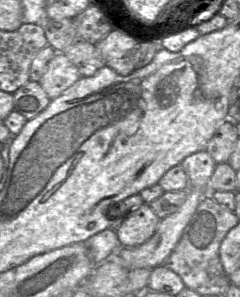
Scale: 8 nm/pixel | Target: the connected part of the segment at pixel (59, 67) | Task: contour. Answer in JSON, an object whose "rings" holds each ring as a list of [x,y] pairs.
{"rings":[[[56,52],[38,81],[50,99],[71,87],[82,77],[78,68],[62,52]]]}

